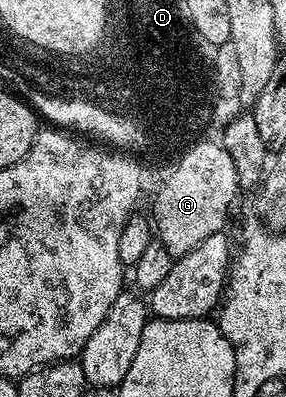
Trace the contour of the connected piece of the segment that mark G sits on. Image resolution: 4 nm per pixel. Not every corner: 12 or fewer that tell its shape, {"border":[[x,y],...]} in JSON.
{"border":[[199,142],[155,194],[179,259],[220,233],[240,191],[231,153]]}

